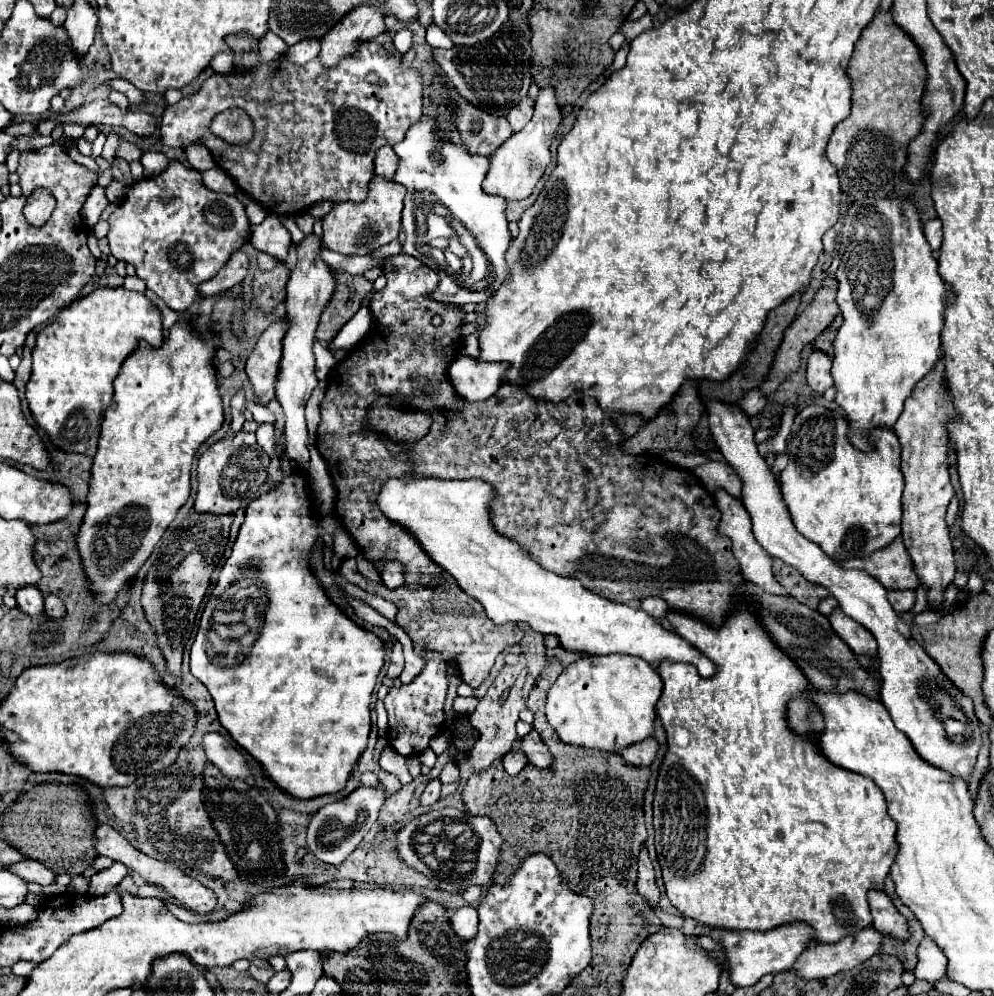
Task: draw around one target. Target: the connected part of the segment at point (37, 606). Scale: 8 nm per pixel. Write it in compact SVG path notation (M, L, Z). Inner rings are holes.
M34 586L18 588L16 590L16 600L18 600L18 606L30 616L38 616L44 610L44 596Z

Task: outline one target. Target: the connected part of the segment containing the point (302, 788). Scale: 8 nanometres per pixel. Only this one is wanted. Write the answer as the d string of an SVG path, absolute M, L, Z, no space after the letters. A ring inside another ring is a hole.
M292 468L290 474L284 474L284 478L280 482L276 482L266 494L258 496L256 500L252 500L246 508L244 514L244 522L238 530L236 542L232 546L232 554L226 560L226 564L220 570L220 578L212 590L212 596L206 602L206 608L202 612L200 618L200 626L198 626L198 634L194 638L194 644L190 648L190 670L192 674L208 688L208 692L214 698L216 704L216 712L220 716L220 724L232 734L232 738L252 754L252 758L256 758L262 766L264 772L288 794L296 796L296 798L314 798L320 794L334 794L338 790L342 790L346 786L346 780L352 772L352 764L358 760L358 756L366 750L366 740L370 734L370 696L372 690L376 686L376 678L384 666L384 656L386 656L386 644L372 632L364 630L362 626L358 626L356 622L352 622L326 594L326 590L322 588L320 580L316 578L316 574L310 568L310 556L314 550L314 544L318 542L318 516L314 514L314 500L312 500L312 488L310 488L310 480L306 476L304 470L300 468ZM242 566L256 566L260 570L258 578L248 576L248 570L240 570ZM236 608L248 608L248 628L242 628L242 624L232 626L224 624L222 620L222 612L232 612Z

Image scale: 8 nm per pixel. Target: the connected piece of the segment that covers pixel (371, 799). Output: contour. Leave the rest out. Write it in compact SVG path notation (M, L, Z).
M384 784L378 786L358 786L356 790L352 790L348 796L344 796L338 802L326 804L324 808L320 808L308 826L308 848L310 852L328 864L342 864L342 860L346 860L360 844L360 840L370 832L372 824L378 818L378 810L384 804L386 798L386 790Z

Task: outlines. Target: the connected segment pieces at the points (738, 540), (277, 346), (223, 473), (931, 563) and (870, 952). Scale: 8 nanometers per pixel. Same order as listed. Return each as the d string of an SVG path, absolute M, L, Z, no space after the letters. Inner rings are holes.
M718 488L714 492L714 502L716 502L716 508L720 510L722 518L720 518L720 524L718 524L718 532L722 536L728 536L732 540L732 552L734 552L734 558L738 560L740 564L740 572L744 576L744 580L752 580L752 584L764 588L766 592L774 594L774 596L788 596L786 588L774 580L774 572L772 572L772 558L768 556L768 552L756 542L756 538L752 536L752 524L750 524L750 516L744 508L744 504L736 498L732 498L724 488Z
M280 318L272 322L256 342L254 352L246 360L246 374L256 390L256 396L262 404L276 396L274 384L280 374L282 360L282 340L288 332L288 318Z
M236 432L218 442L214 442L200 458L198 458L198 494L194 508L198 512L214 512L214 514L232 514L240 508L242 498L252 498L258 488L268 478L270 456L256 442L254 432Z
M938 362L932 372L928 372L914 388L912 396L904 404L904 412L900 414L894 430L902 444L902 474L906 478L906 488L902 496L902 538L914 562L914 570L920 582L930 590L928 602L940 604L946 586L954 580L956 564L952 554L952 542L948 534L948 526L944 522L946 508L954 496L946 452L948 452L948 430L946 420L956 416L948 396L944 394L944 370Z
M868 926L852 936L844 936L836 944L812 944L792 968L804 978L828 978L872 958L880 950L880 944L880 932Z

